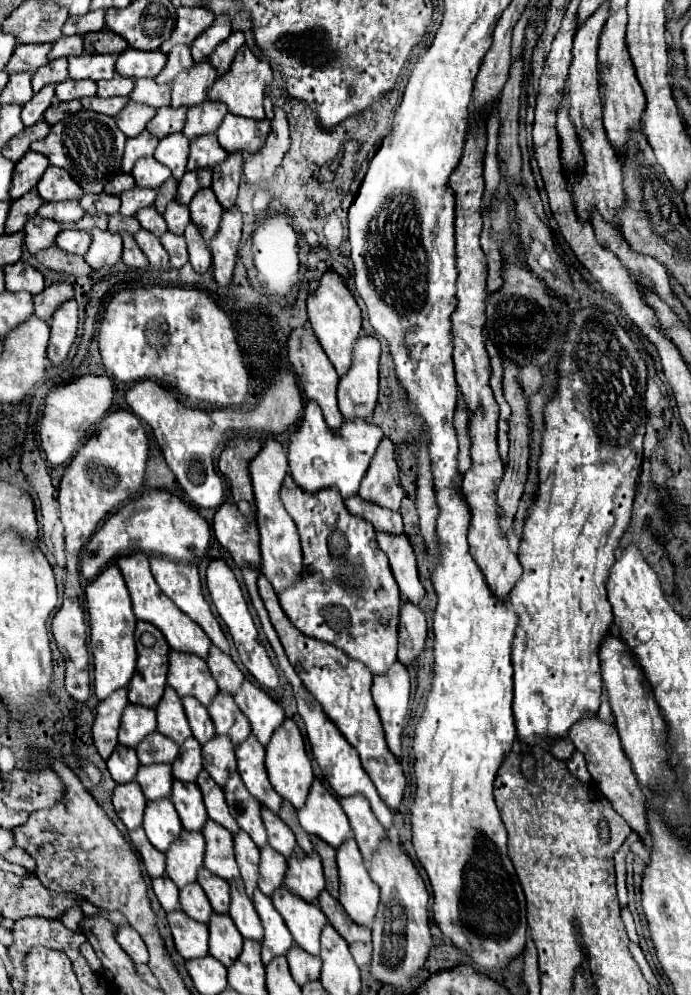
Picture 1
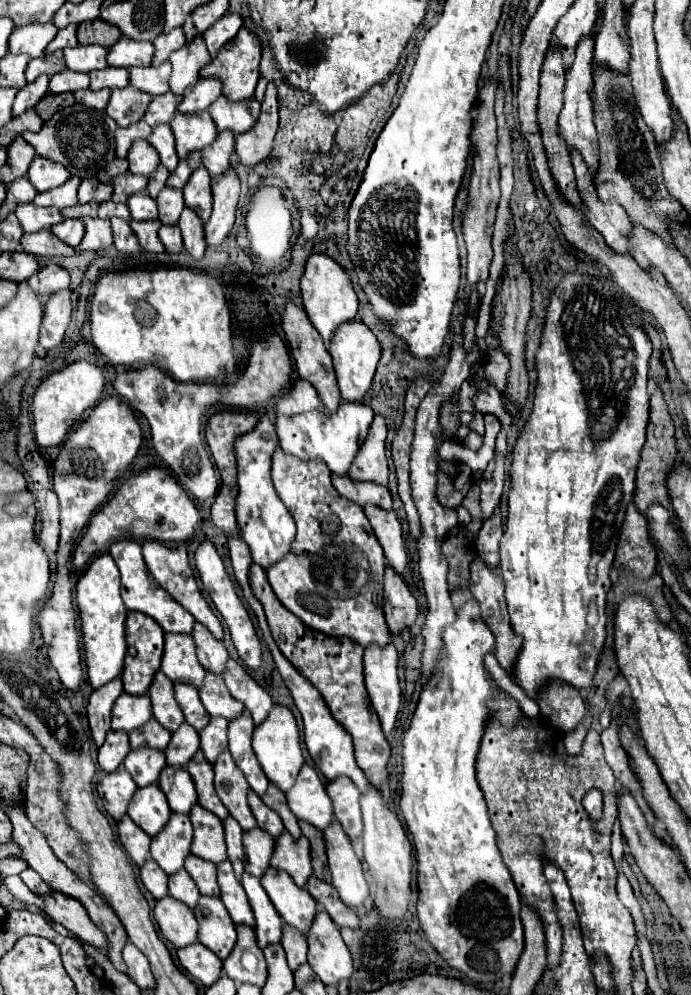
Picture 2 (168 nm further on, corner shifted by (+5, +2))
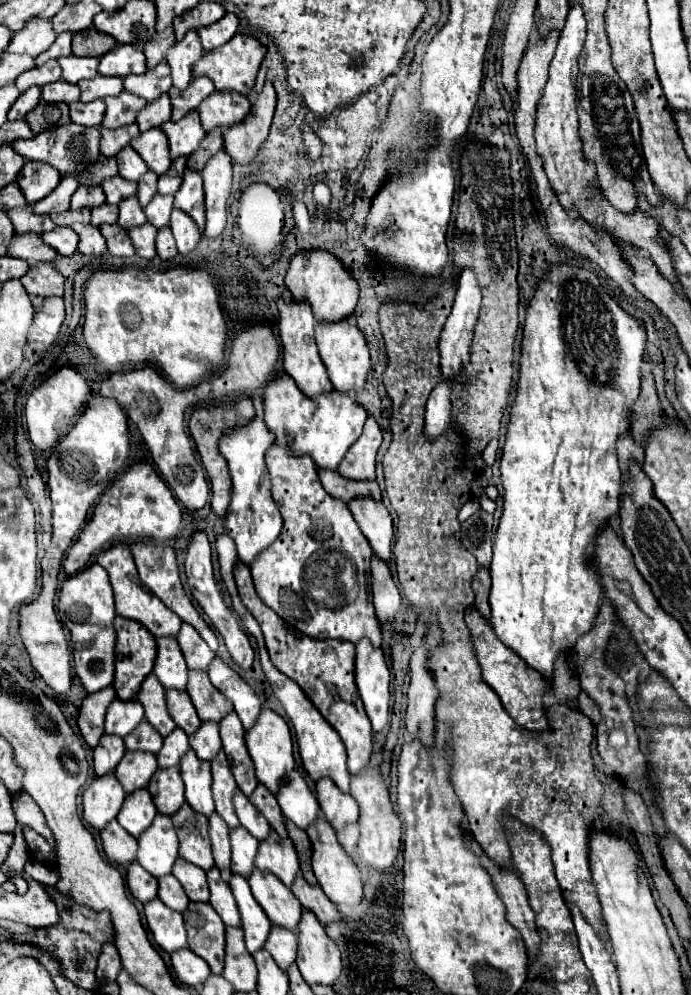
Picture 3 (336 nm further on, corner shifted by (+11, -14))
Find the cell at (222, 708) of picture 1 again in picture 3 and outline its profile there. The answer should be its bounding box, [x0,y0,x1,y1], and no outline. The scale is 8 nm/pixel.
[187,672,233,722]

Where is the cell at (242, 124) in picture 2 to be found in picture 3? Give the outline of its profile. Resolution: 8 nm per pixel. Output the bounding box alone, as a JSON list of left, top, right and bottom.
[197,92,251,130]

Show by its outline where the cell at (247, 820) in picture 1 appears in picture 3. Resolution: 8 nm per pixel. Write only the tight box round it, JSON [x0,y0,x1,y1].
[211,750,239,828]

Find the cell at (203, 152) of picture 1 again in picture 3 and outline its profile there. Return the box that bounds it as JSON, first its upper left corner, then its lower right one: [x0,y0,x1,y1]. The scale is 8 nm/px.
[161,112,205,160]

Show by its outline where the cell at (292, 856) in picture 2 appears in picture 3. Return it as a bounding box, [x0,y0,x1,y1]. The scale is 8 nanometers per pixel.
[255,830,299,886]

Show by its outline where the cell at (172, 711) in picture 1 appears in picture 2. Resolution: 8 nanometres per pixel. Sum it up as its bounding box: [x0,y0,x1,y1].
[149,672,185,732]

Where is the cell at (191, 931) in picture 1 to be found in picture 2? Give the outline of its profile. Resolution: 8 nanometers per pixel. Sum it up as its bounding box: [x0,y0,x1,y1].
[153,896,199,948]

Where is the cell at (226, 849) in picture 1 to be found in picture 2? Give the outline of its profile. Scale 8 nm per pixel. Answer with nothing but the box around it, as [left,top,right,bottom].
[189,804,227,864]

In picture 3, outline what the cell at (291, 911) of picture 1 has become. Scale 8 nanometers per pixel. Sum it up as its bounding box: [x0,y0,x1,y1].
[249,870,303,930]

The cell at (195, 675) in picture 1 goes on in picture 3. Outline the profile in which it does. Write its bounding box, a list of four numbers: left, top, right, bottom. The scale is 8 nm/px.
[153,638,187,688]

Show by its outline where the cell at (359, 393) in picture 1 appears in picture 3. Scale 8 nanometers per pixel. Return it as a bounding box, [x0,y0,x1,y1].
[315,320,371,394]

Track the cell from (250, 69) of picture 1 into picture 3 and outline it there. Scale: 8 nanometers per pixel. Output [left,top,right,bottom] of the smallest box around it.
[193,34,265,94]

